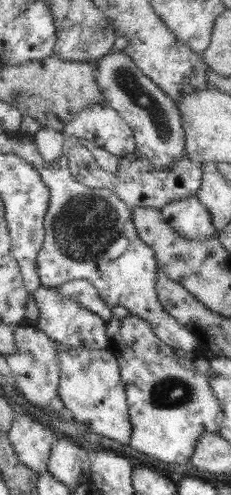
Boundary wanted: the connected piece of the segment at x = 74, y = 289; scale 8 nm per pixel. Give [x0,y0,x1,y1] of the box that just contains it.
[56,279,114,322]

